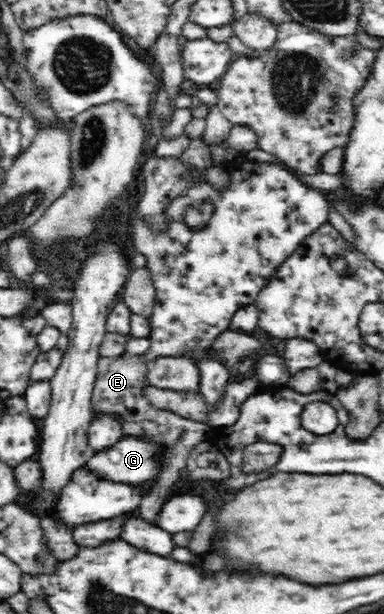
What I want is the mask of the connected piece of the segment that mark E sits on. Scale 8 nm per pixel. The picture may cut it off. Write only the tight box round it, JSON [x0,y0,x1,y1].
[91,354,209,525]

